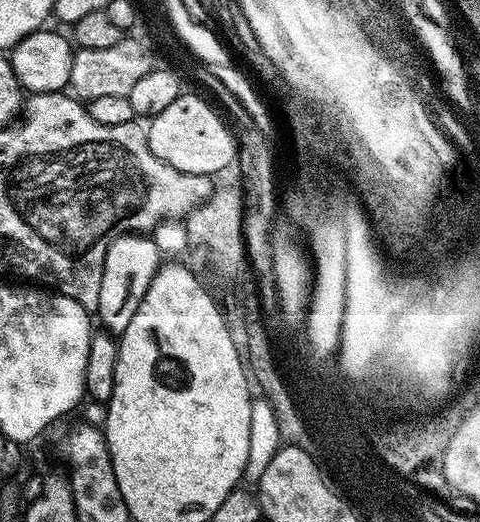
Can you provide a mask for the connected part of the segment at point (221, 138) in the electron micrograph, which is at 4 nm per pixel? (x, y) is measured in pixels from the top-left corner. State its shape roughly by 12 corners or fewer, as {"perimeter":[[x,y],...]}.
{"perimeter":[[195,94],[147,126],[153,156],[181,172],[222,175],[236,136]]}

